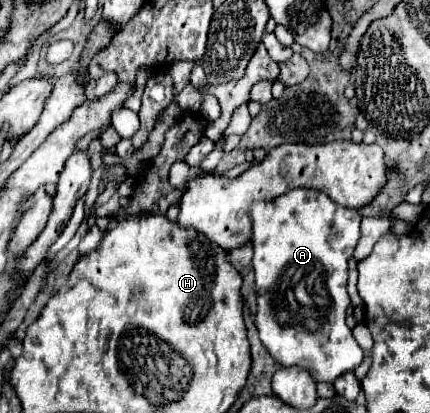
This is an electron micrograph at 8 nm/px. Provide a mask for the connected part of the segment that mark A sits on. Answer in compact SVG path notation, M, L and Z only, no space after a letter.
M290 189L288 193L262 203L252 203L252 267L254 267L254 289L256 289L256 329L266 351L282 367L302 367L314 381L334 383L346 371L356 369L364 353L352 337L346 325L346 309L350 305L346 293L348 259L360 241L360 213L348 209L324 195L318 189Z

